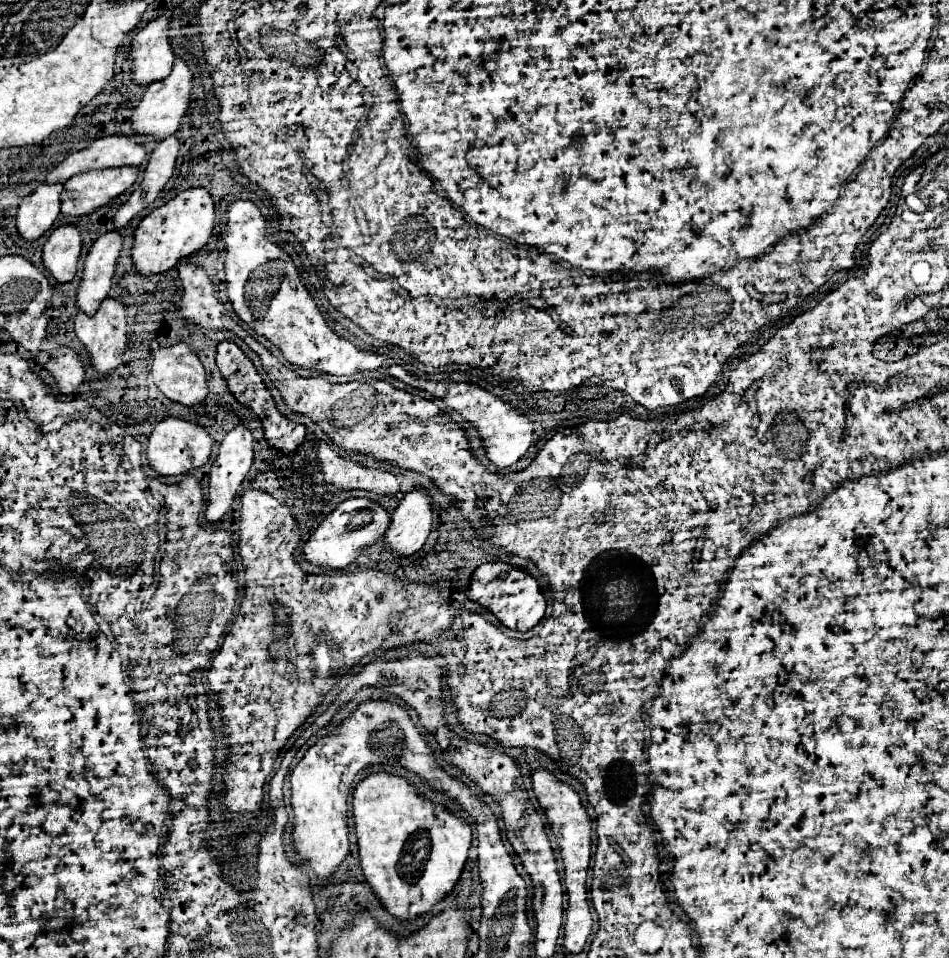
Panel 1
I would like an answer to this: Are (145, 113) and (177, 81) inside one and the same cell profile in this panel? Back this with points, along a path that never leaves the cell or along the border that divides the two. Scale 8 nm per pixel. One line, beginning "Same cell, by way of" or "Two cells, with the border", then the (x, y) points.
Same cell, by way of (159, 97)

